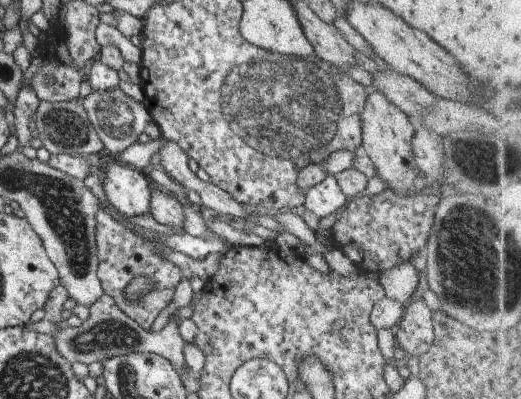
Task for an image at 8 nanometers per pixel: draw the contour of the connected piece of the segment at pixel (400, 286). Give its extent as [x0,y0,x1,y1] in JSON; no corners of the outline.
[379,262,418,306]

